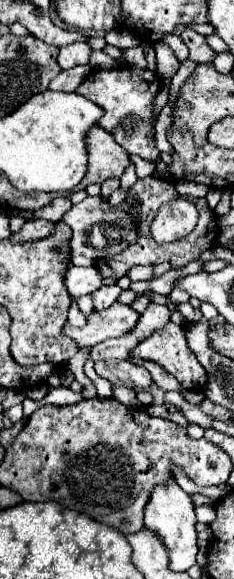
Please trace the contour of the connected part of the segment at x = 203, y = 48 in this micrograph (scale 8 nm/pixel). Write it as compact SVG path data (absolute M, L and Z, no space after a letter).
M184 27L184 31L180 33L180 37L188 45L188 49L190 49L190 57L188 59L192 59L194 63L208 63L208 61L212 63L214 61L214 57L216 57L214 49L192 27Z

